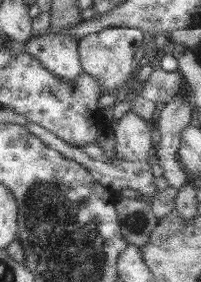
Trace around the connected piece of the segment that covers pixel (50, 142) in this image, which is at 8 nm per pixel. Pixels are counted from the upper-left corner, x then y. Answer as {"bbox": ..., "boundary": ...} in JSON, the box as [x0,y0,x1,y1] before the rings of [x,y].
{"bbox":[27,122,158,203],"boundary":[[[27,122],[27,127],[30,129],[30,133],[41,138],[41,141],[44,141],[46,145],[56,149],[64,158],[69,158],[70,160],[80,163],[87,170],[87,173],[90,173],[90,176],[100,185],[105,186],[110,189],[113,193],[119,194],[121,190],[130,189],[136,190],[139,192],[140,199],[150,203],[149,198],[158,192],[154,186],[154,175],[152,175],[152,162],[138,161],[133,163],[132,161],[120,160],[118,165],[111,165],[111,163],[102,163],[98,159],[92,159],[86,151],[83,151],[82,148],[72,146],[70,143],[63,141],[62,138],[58,137],[54,132],[38,125],[38,123]]]}

